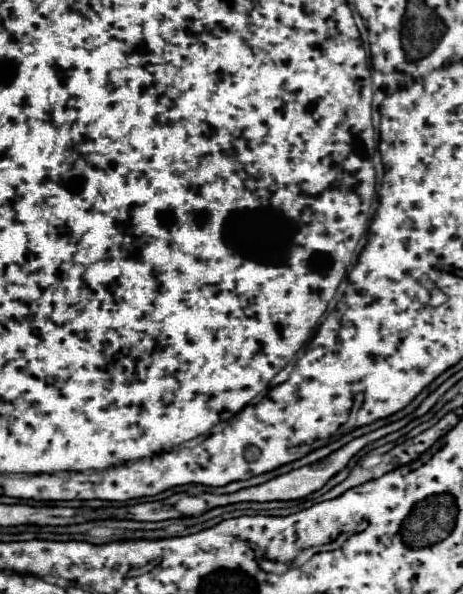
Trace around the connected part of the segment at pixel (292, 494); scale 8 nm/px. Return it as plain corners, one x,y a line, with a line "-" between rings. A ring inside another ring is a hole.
383,426
383,428
375,430
375,432
369,432
369,434
365,434
365,436
359,436
359,438
355,438
355,440
351,440
349,444
345,444
343,448
339,448
337,452
329,454
325,460
319,460
319,462
309,464
309,466
303,466
303,468
299,468
299,470
291,470
291,472
287,472
287,474
275,476
275,478
271,478
269,482
259,484
259,486
253,486
253,488
243,488
243,490
239,490
239,492
221,494
221,496
219,496
219,494
211,494
211,492
205,492
205,494
203,494
203,500
207,502
207,510
217,508
217,506
225,506
225,504
235,504
235,502
267,502
267,500
299,500
299,498
305,498
305,496
317,492
319,488
323,488
323,486
327,484
327,480
333,478
339,470
343,470
343,468
347,466
347,462
349,462
363,446
367,446
367,444
379,440
379,438
385,436
387,432
389,432
387,426

